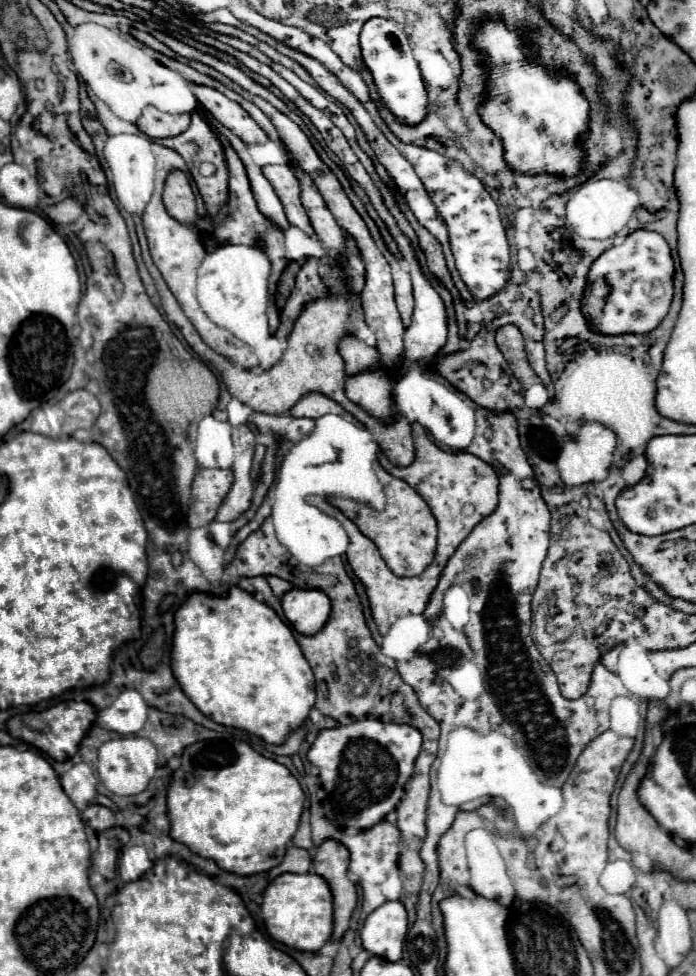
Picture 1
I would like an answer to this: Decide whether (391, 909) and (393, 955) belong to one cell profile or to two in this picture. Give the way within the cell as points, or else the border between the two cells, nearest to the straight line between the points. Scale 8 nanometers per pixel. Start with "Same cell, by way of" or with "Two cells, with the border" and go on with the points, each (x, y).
Same cell, by way of (383, 940), (393, 949)

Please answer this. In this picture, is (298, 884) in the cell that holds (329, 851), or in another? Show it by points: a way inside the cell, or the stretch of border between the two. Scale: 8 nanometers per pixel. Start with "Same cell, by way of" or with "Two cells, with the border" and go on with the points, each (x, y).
Two cells, with the border (312, 871), (323, 877), (331, 890), (333, 898), (333, 932), (331, 939)

